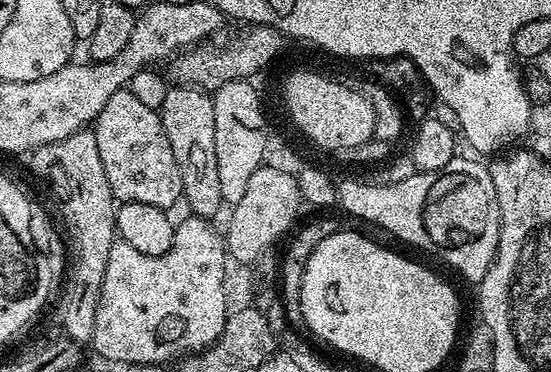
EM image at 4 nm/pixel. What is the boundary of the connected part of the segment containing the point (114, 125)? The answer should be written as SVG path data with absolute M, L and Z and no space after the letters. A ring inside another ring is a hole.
M126 90L116 92L110 102L102 106L102 114L94 121L98 142L98 158L102 158L102 170L106 170L106 182L120 202L146 202L146 206L171 209L171 204L180 204L182 174L178 174L178 162L174 162L174 150L162 130L157 109L138 102L134 94Z

